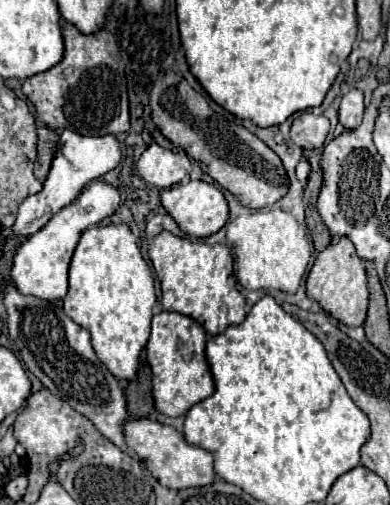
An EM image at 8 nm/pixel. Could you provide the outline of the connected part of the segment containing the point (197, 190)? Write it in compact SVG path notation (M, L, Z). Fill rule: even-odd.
M188 181L174 185L170 189L164 189L160 199L162 207L178 223L180 231L184 231L190 237L210 237L218 233L228 221L228 203L224 199L224 193L206 181Z

